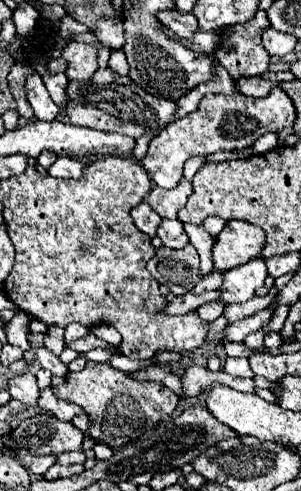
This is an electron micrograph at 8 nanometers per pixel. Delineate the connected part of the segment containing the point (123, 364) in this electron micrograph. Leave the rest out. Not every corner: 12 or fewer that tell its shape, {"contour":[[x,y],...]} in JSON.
{"contour":[[115,355],[108,362],[123,372],[156,365],[154,358],[131,360]]}

